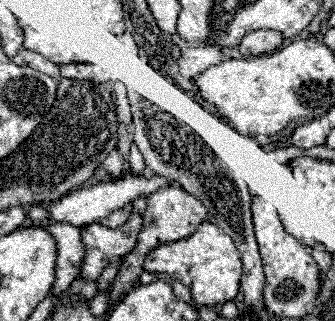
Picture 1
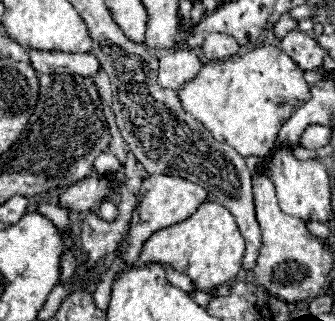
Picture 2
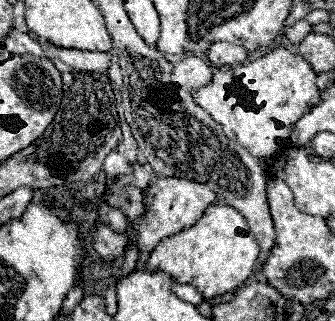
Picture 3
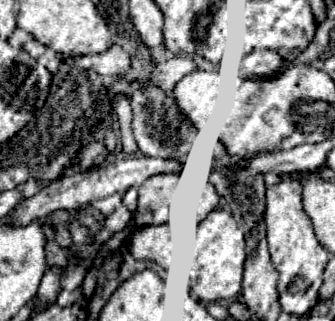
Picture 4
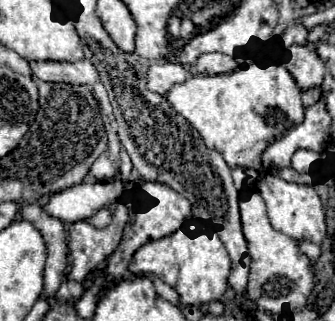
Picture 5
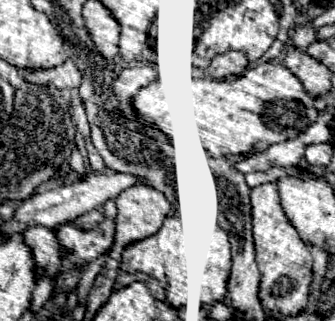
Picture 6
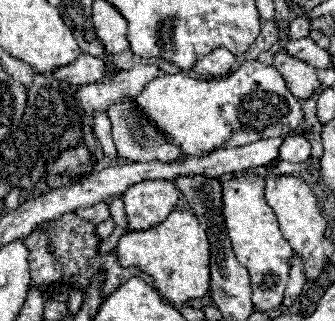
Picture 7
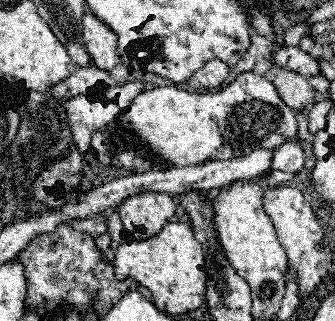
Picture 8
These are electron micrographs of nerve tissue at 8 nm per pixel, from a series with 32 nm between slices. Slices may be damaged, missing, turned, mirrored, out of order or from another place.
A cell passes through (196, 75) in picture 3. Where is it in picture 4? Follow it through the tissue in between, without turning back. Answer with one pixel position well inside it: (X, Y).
(166, 75)

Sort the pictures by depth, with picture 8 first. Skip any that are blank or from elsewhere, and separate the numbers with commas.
8, 7, 4, 6, 1, 5, 2, 3

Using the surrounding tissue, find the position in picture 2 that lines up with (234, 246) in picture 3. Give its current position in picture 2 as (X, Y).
(226, 242)

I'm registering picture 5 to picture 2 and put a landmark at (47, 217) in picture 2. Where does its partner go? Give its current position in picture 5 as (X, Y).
(37, 223)

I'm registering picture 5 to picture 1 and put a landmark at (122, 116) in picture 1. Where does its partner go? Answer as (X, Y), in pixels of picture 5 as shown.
(108, 119)

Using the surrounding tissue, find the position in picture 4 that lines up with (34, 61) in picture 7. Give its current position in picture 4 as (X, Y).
(60, 49)

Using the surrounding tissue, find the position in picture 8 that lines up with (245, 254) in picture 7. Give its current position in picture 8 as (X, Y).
(242, 265)

